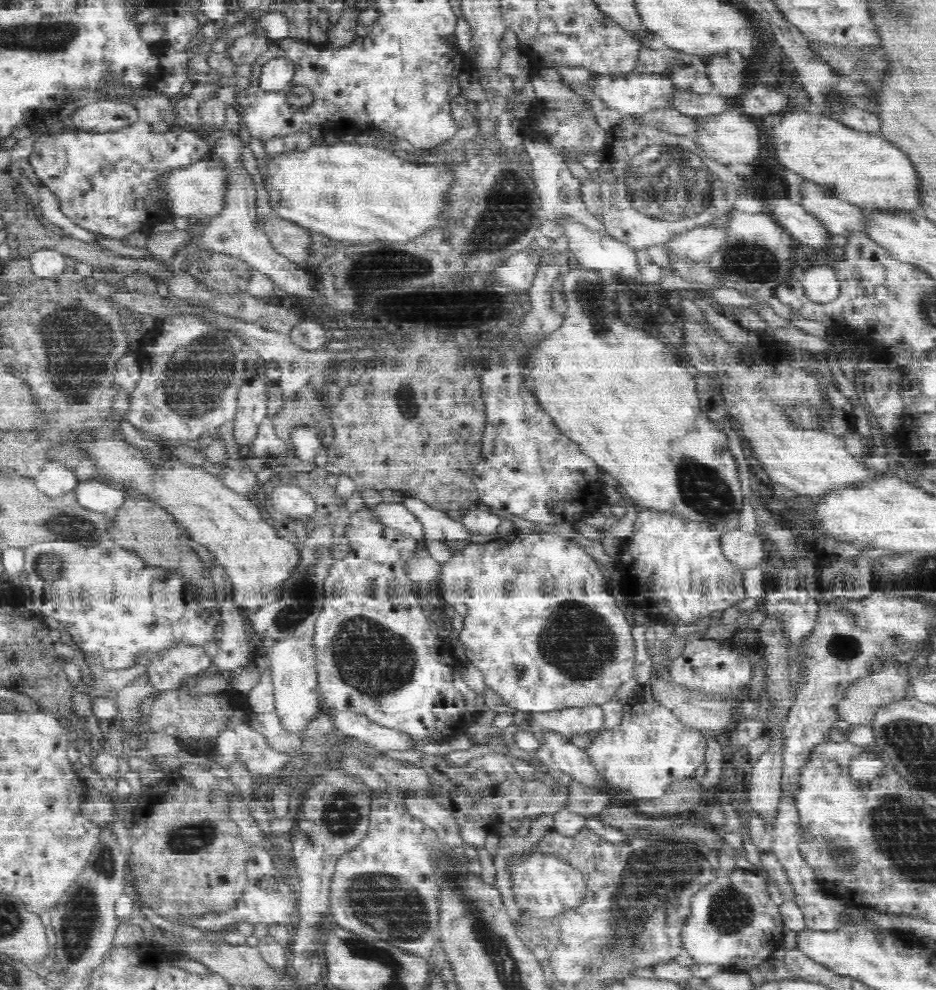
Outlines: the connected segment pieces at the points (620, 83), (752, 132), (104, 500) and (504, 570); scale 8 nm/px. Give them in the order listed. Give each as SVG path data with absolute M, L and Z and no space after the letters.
M638 72L628 74L628 76L622 76L620 78L608 78L607 76L596 76L595 81L589 84L594 94L599 95L602 98L606 106L617 110L621 114L648 114L650 112L656 112L656 110L674 110L674 96L678 94L679 90L676 87L676 83L673 81L672 76L666 74L640 74Z
M730 106L720 116L708 116L700 119L700 130L698 130L698 136L695 137L695 140L702 143L702 149L706 150L706 154L718 162L750 164L762 154L762 136L760 134L762 134L760 126L754 120L750 120L748 114L739 108Z
M82 481L76 486L76 496L82 506L96 512L115 512L128 497L124 489L118 490L115 485L98 483L96 481Z
M515 530L512 534L505 537L498 536L491 541L468 542L462 550L458 550L443 563L437 593L450 608L456 610L458 616L462 616L464 624L458 638L464 645L465 658L478 667L483 673L486 685L502 698L504 704L525 714L554 713L566 708L602 706L610 699L614 699L620 687L634 677L636 644L632 639L632 620L626 619L624 610L618 606L618 600L606 589L606 576L600 570L598 560L592 554L588 554L586 548L580 546L576 538L563 538L543 531L520 533L519 530Z

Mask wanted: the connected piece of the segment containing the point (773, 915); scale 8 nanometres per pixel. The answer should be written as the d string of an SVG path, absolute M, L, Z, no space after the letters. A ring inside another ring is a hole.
M736 868L724 877L715 877L694 895L690 918L682 930L682 941L687 954L694 958L697 964L722 964L729 971L746 972L772 957L773 952L783 944L783 932L780 899L770 894L765 880L753 870Z

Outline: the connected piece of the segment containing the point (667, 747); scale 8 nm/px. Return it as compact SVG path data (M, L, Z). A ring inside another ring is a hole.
M649 682L636 688L624 709L626 711L622 723L612 729L604 728L598 736L593 737L592 744L586 748L594 765L606 773L610 786L620 788L623 794L631 799L659 798L665 794L671 782L694 775L698 766L705 762L707 738L697 729L681 722L670 707L658 702L658 699L653 696L653 686Z

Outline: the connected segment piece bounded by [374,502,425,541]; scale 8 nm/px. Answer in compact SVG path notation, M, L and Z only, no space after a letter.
M386 502L378 504L376 507L378 517L382 519L382 523L404 531L406 535L417 538L418 540L425 540L424 523L422 519L410 511L404 502Z

